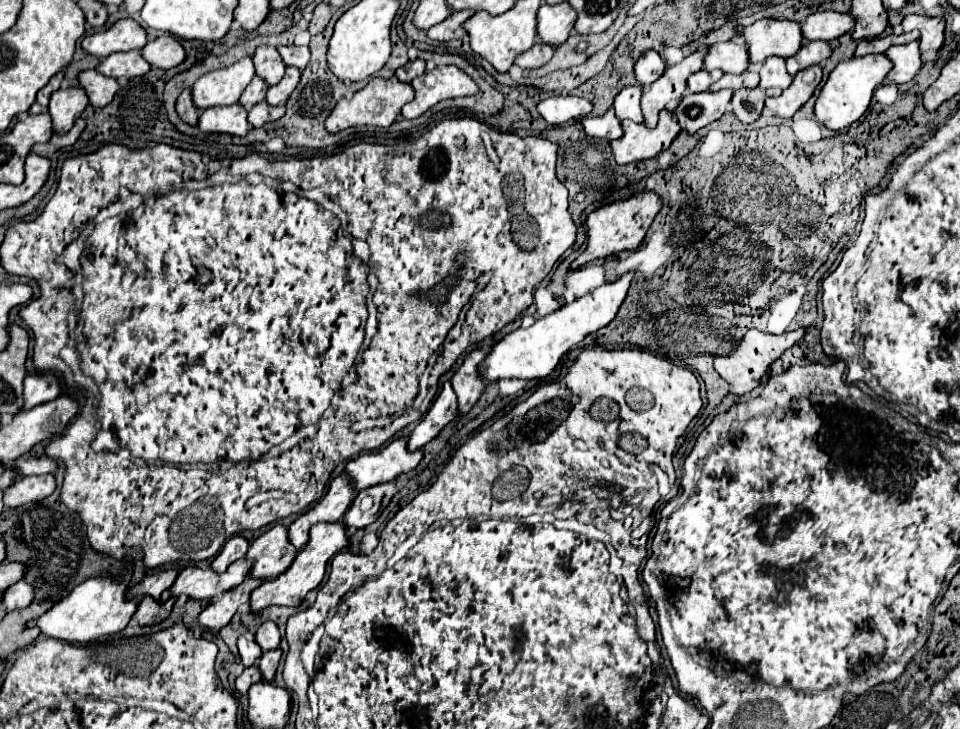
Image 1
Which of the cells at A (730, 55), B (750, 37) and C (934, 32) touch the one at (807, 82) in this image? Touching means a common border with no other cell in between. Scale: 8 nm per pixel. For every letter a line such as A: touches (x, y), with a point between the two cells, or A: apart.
A: apart
B: apart
C: apart

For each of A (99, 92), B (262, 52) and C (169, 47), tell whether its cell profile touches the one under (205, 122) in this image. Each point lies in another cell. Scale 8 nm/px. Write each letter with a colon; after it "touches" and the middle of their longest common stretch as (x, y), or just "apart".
A: apart
B: apart
C: apart

